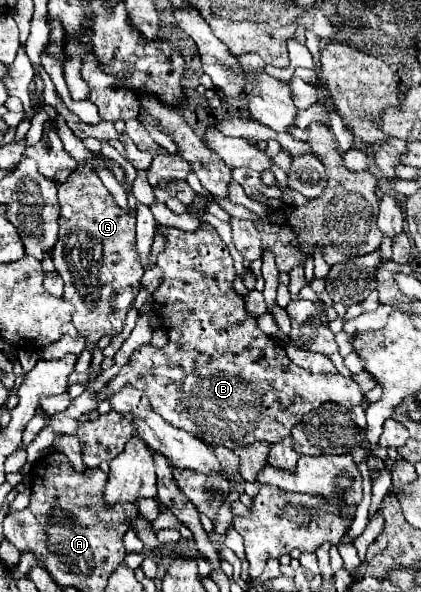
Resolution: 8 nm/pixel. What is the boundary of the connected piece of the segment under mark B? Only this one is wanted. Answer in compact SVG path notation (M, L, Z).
M200 223L200 227L192 233L184 233L174 227L160 227L162 237L166 237L164 251L158 253L156 265L162 269L164 277L160 287L154 291L154 309L162 319L162 325L168 333L168 345L162 349L154 347L140 347L130 357L128 365L124 365L104 391L100 391L94 399L94 395L88 395L86 391L76 397L66 411L56 413L50 423L36 435L34 443L26 449L28 463L36 461L36 455L42 449L52 447L52 441L60 435L76 435L76 425L80 421L88 419L90 411L96 411L98 403L108 399L108 393L116 393L116 389L130 383L132 387L146 393L146 397L152 403L152 409L160 413L170 425L180 427L210 445L224 445L228 449L236 449L236 445L250 445L252 441L280 441L282 437L290 435L292 425L302 419L312 409L318 409L322 403L332 401L344 407L360 405L362 391L360 387L350 379L342 377L340 373L308 373L306 369L294 365L286 351L276 345L276 341L262 333L256 325L256 319L248 315L244 309L244 299L234 291L232 281L236 279L236 269L232 255L226 247L226 243L220 239L216 229L208 223Z

